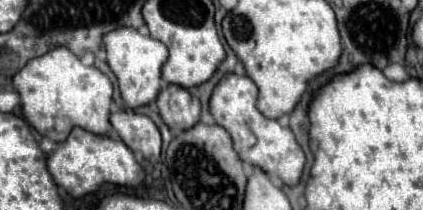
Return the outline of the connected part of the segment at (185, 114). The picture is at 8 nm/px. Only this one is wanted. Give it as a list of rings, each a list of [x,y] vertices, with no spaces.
[[[166,86],[156,100],[164,124],[180,134],[200,122],[200,100],[182,86]]]

